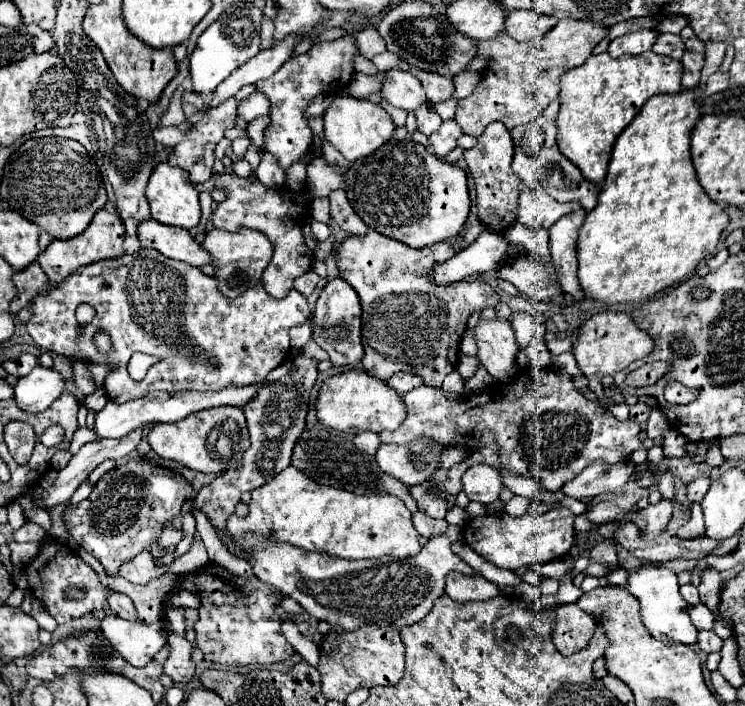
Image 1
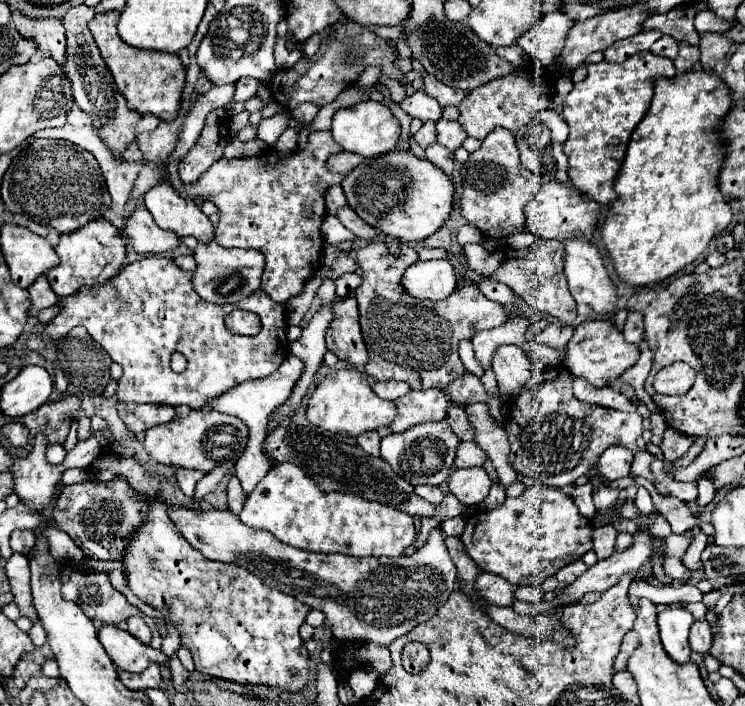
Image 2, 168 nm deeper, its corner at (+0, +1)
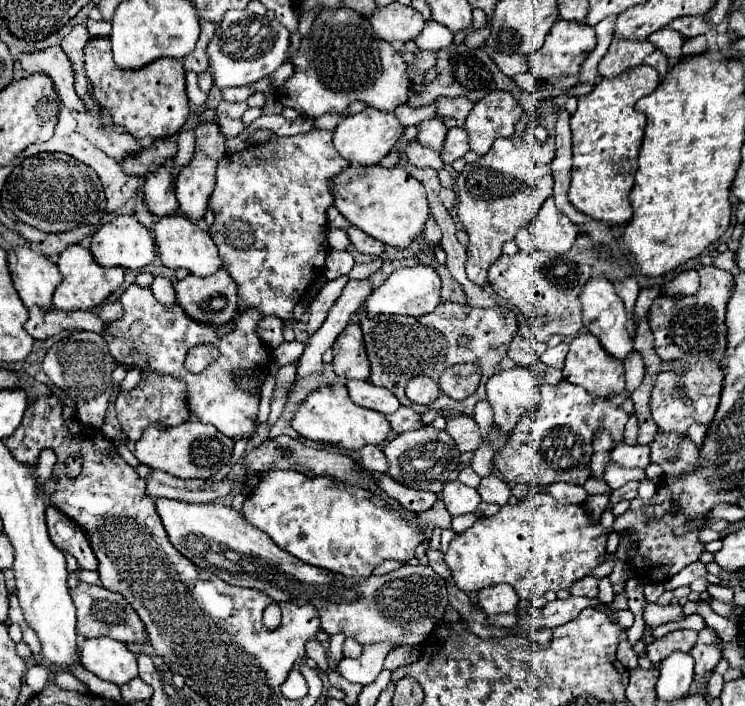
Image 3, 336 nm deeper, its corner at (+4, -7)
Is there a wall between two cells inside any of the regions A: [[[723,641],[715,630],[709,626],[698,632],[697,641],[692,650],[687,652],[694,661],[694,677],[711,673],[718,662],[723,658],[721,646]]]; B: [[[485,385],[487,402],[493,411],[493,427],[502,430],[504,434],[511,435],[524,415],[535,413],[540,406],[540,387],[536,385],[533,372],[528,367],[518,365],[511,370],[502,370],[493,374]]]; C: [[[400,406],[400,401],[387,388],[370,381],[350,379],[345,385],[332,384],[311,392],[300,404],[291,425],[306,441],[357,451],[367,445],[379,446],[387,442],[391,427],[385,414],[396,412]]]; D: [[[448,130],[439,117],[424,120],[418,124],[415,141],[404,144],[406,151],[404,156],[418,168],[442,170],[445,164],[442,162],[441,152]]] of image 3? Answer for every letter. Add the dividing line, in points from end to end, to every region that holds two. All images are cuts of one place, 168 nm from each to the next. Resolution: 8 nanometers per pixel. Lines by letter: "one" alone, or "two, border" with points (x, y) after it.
A: one
B: one
C: two, border (345, 384), (347, 396), (352, 402), (361, 407), (375, 409), (384, 415)
D: two, border (415, 141), (417, 140), (424, 146), (440, 153)

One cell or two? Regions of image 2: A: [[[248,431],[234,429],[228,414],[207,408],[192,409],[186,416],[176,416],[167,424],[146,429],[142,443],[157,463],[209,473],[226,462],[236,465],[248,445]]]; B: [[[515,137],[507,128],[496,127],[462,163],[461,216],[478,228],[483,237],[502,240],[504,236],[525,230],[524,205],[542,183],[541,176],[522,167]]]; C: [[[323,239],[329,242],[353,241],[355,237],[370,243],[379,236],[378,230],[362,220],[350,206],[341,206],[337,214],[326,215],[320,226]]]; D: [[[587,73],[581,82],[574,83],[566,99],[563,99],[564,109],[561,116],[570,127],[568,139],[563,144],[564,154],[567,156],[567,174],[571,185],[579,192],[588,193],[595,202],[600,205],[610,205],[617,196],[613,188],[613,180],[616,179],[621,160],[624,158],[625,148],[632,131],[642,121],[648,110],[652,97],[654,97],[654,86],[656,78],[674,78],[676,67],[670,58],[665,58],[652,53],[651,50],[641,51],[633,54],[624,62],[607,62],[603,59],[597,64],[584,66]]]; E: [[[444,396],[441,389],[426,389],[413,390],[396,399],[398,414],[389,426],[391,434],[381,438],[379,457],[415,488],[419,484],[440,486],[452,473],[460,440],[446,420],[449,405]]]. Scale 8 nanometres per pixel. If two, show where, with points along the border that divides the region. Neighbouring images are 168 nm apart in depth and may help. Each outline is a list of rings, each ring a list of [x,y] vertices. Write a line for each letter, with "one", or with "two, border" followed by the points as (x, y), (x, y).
A: one
B: one
C: two, border (335, 214), (335, 217), (354, 237)
D: one
E: two, border (445, 419), (418, 423), (402, 433), (391, 433)

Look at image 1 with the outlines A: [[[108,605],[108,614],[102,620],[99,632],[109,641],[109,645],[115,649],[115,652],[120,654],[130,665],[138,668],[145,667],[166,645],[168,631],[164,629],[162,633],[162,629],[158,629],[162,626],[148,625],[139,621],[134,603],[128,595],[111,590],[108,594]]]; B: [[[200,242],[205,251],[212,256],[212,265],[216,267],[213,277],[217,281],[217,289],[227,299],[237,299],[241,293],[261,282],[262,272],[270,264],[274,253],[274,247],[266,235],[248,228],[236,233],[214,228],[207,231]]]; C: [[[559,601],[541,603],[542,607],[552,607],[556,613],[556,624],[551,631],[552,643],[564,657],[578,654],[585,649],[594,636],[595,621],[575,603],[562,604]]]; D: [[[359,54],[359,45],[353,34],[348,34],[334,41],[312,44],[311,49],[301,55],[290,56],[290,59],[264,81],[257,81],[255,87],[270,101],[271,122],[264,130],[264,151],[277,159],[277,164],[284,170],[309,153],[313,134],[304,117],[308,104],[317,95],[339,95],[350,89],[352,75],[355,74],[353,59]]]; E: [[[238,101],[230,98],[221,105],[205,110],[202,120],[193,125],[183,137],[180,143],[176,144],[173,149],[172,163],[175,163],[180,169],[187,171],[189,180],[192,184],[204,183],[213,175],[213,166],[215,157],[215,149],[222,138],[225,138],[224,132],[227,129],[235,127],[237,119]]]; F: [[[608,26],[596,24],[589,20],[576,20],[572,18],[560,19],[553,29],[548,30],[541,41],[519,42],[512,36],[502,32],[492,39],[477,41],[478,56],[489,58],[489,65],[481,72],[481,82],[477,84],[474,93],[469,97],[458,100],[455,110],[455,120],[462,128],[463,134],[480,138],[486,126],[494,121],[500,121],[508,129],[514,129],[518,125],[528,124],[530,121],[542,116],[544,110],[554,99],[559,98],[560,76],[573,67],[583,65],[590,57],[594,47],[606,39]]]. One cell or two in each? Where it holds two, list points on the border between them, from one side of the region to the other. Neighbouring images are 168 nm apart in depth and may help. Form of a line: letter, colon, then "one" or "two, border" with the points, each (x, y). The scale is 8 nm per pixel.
A: two, border (108, 613), (123, 617), (138, 621)
B: one
C: one
D: one
E: one
F: one

